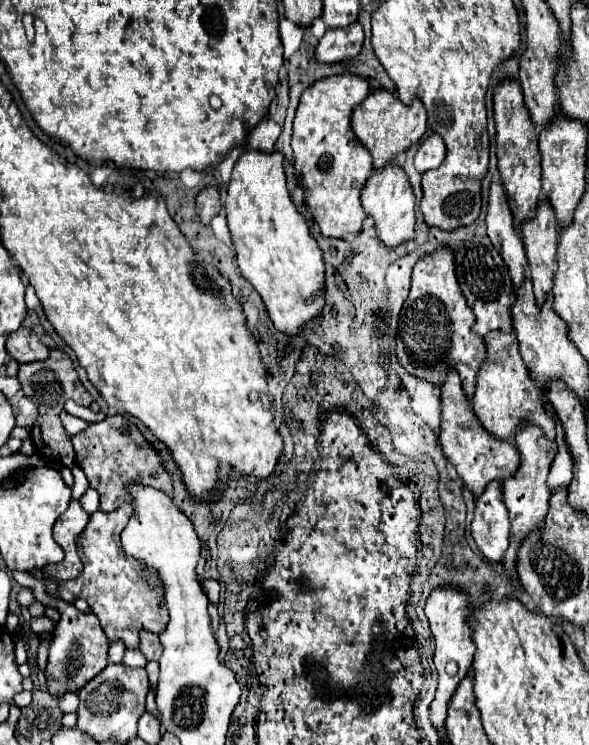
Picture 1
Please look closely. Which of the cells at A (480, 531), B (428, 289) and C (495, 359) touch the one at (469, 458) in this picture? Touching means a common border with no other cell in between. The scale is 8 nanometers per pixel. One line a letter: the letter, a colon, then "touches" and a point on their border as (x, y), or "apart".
A: touches (487, 485)
B: touches (460, 381)
C: touches (485, 428)

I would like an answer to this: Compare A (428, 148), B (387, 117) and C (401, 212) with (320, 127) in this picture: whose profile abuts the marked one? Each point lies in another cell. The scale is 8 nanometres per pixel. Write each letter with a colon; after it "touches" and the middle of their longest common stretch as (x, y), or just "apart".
A: apart
B: touches (356, 136)
C: touches (360, 194)

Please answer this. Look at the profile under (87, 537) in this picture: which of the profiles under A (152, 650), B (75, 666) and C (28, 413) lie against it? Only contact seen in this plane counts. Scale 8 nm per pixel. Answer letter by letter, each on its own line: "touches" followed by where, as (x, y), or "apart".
A: touches (145, 630)
B: touches (101, 626)
C: apart

